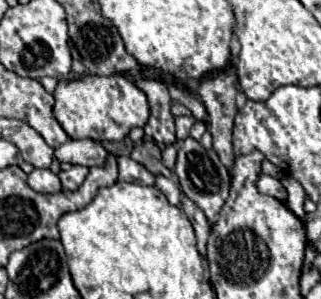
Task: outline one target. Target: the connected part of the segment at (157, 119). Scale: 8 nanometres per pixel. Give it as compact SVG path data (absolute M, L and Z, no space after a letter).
M140 80L136 86L148 96L150 120L144 126L146 136L154 138L158 146L172 146L176 142L174 116L170 114L170 94L160 80Z

